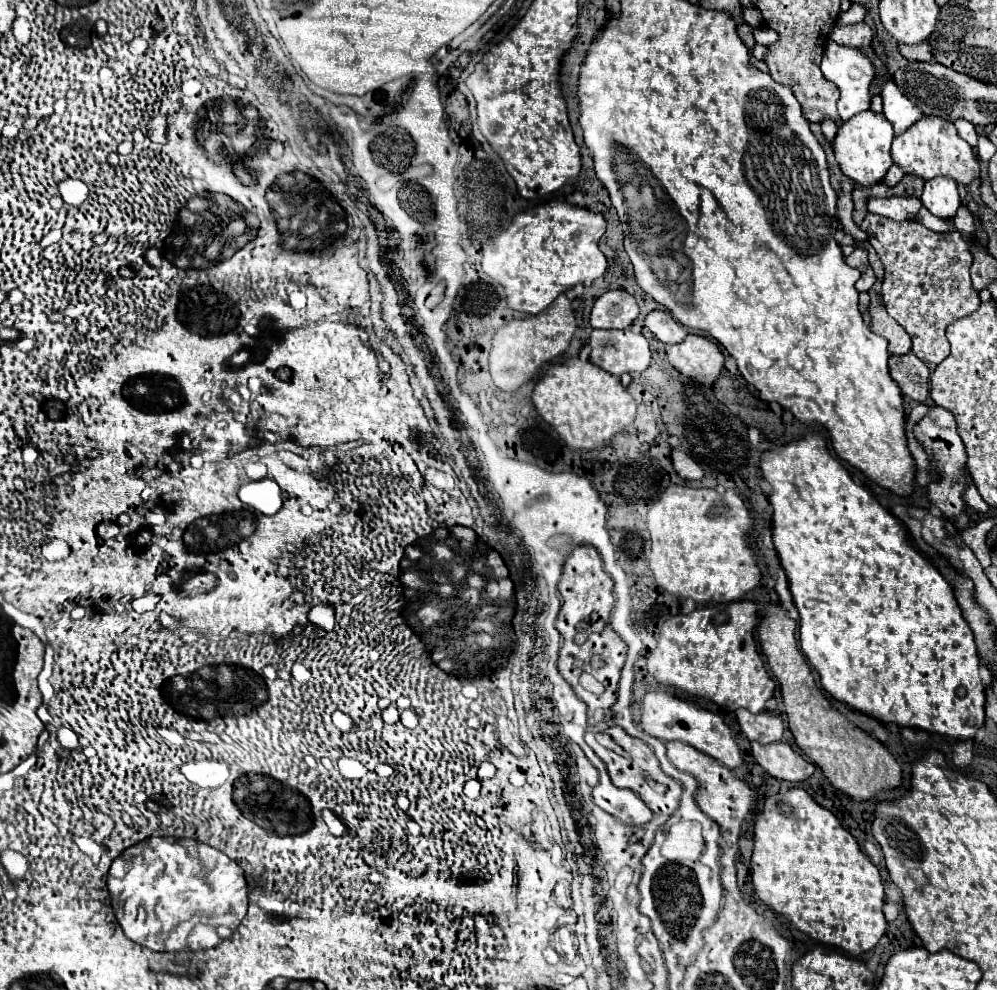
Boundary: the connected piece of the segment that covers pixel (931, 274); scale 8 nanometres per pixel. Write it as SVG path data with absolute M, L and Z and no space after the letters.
M866 214L864 222L860 224L864 232L868 232L868 242L878 252L882 264L884 264L884 282L882 282L882 300L888 310L888 314L910 334L912 338L912 352L932 364L940 364L948 352L950 344L946 340L946 326L952 324L958 318L964 318L978 310L980 296L972 288L970 282L970 266L972 266L972 254L968 250L966 240L960 232L934 232L926 228L924 224L916 220L906 222L894 222L890 218L878 216L878 214Z

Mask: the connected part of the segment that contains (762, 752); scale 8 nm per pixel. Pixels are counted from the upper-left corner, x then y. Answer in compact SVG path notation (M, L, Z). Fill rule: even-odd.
M754 742L752 756L770 776L786 782L804 782L816 770L810 760L792 750L792 746L786 742L772 742L766 746Z

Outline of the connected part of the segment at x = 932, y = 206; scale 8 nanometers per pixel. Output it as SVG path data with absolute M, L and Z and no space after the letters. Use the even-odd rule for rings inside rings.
M936 176L924 184L922 204L940 218L952 218L960 208L960 196L954 180L948 176Z

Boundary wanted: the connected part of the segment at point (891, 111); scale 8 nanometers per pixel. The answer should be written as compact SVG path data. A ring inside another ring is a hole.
M888 74L882 76L880 96L884 100L884 114L894 126L894 134L900 134L906 126L922 118L922 112L906 96L900 94L900 90L896 88L896 84L890 80Z

